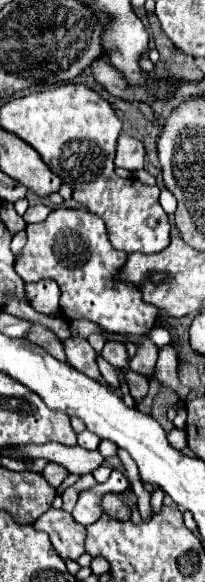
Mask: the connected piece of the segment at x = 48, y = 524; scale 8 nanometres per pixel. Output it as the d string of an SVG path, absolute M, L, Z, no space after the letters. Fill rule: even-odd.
M50 508L44 512L36 522L36 530L42 530L50 536L50 542L56 552L64 560L78 560L86 550L84 550L84 538L86 538L86 528L78 524L68 512L64 510L54 510Z

